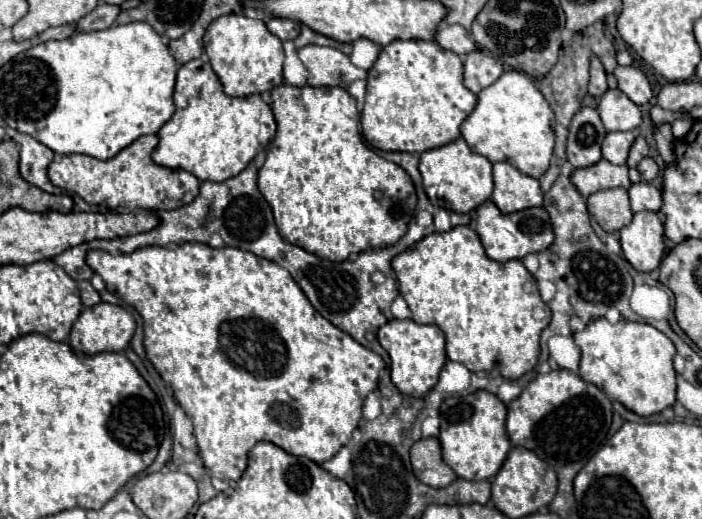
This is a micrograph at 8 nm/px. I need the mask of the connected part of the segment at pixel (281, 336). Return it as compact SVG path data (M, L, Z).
M196 241L176 245L176 249L152 245L152 247L136 249L132 253L120 253L120 255L110 255L106 251L88 251L86 263L90 265L90 269L94 273L98 273L104 279L106 289L110 293L122 297L128 305L132 305L142 315L146 355L148 355L150 363L154 365L154 369L160 373L160 377L172 387L178 405L192 419L194 437L198 439L198 455L202 457L204 467L208 469L208 473L212 477L222 479L222 481L240 479L240 475L246 469L248 451L258 441L276 443L286 453L296 455L296 457L308 457L310 461L314 461L318 465L324 463L326 459L332 459L340 451L340 447L344 447L350 441L352 431L358 427L358 421L362 417L362 403L364 403L366 395L370 391L374 391L378 385L378 373L384 367L384 361L380 355L362 347L350 335L346 335L344 331L334 327L322 315L316 317L316 309L312 307L308 297L302 293L302 289L296 285L296 281L292 279L292 275L286 269L282 269L280 265L276 265L268 259L256 257L250 251L242 251L242 249L234 249L234 247L212 249L210 245L196 243Z

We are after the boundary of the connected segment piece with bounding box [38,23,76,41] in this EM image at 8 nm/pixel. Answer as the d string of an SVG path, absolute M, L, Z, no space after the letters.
M72 23L72 25L50 27L50 29L46 29L44 33L40 33L38 39L40 39L40 41L48 41L48 39L66 39L66 37L70 37L74 31L76 31L76 25L74 25L74 23Z

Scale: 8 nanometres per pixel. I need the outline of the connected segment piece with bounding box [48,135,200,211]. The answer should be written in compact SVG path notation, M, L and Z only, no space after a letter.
M142 135L108 161L100 161L88 155L60 155L48 165L48 179L60 189L80 195L86 203L108 209L126 207L128 211L170 211L192 203L198 195L200 179L188 171L174 171L156 165L150 157L156 143L156 135Z

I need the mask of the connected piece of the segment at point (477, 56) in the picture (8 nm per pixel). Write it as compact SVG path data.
M474 51L464 61L464 85L472 93L478 93L484 87L492 85L502 73L504 73L502 61L484 51Z

